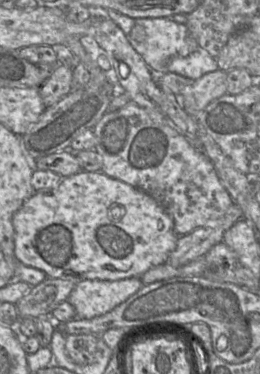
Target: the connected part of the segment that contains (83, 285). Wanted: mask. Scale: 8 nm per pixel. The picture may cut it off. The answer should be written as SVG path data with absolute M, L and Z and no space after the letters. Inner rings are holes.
M139 277L115 281L80 280L74 283L66 301L75 308L76 318L81 319L91 319L110 312L144 285Z

